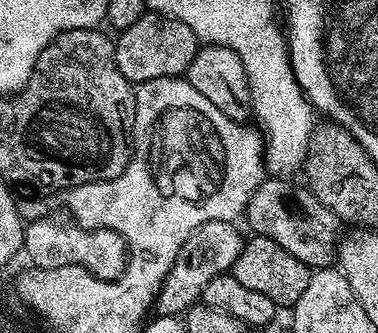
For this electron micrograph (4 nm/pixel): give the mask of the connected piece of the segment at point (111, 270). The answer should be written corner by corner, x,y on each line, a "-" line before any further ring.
50,217
36,218
26,223
23,231
22,253
32,267
37,270
80,266
89,271
94,278
111,282
123,275
127,267
127,244
112,230
83,230
74,224
62,226
59,222
50,222

